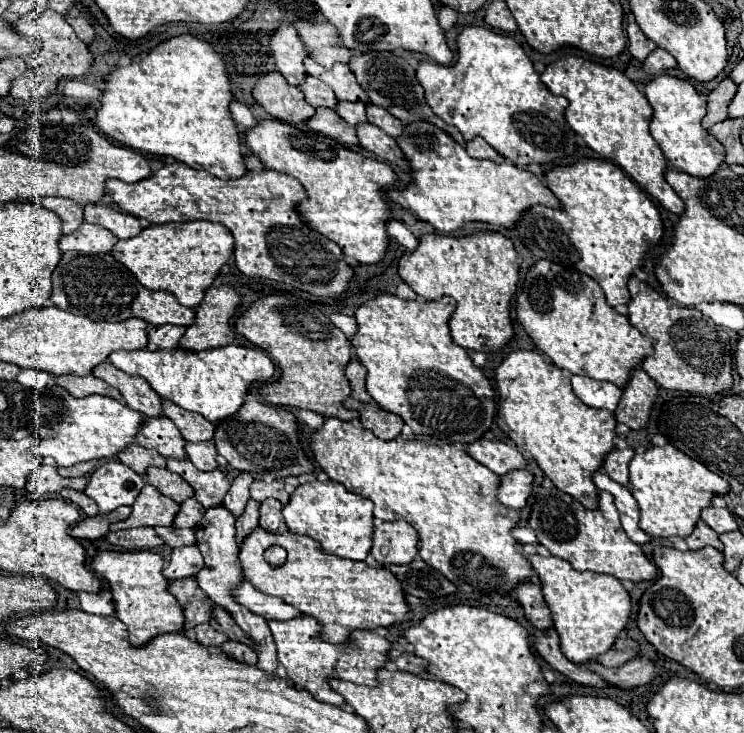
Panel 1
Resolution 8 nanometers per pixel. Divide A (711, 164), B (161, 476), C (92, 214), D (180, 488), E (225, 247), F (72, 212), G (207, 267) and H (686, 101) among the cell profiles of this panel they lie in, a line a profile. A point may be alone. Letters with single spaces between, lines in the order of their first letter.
A H
B D
C
E G
F

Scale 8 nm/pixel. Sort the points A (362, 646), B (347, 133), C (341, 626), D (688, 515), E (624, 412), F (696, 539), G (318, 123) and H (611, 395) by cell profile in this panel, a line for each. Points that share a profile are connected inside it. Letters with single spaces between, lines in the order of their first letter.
A
B G
C
D
E
F
H

